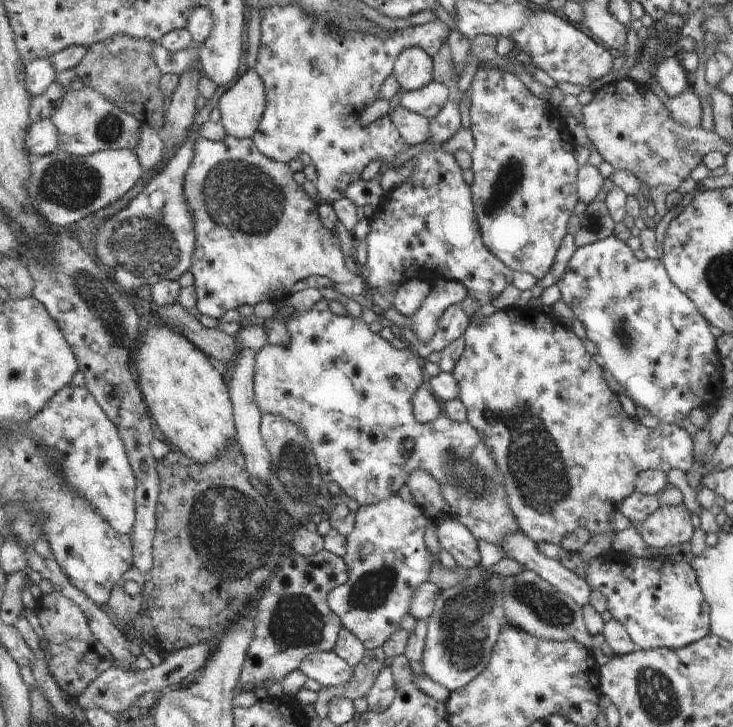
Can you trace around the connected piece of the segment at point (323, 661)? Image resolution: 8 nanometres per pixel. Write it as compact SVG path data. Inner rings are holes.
M323 651L309 655L299 670L309 679L319 681L323 686L344 685L353 678L353 666L337 653Z

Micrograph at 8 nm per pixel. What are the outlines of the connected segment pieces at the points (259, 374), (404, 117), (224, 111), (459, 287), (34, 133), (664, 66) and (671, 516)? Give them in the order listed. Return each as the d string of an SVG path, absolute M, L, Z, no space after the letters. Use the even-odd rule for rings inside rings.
M322 299L308 311L291 313L290 317L285 320L285 324L293 336L293 342L287 345L277 345L274 343L267 343L260 351L257 352L257 371L254 376L254 393L256 394L256 401L259 408L263 413L269 413L285 417L287 420L294 422L299 428L304 430L307 435L311 448L316 454L318 465L320 466L322 480L324 482L336 482L340 484L343 490L345 498L351 498L356 500L360 507L367 505L377 504L382 500L387 500L391 497L396 497L399 494L399 490L407 485L408 478L413 471L417 469L423 469L430 472L442 486L444 492L445 502L447 506L447 515L453 517L456 521L465 525L465 528L469 529L476 540L483 540L483 542L489 542L489 544L498 544L502 541L502 538L507 534L513 534L518 530L516 520L510 513L505 495L503 485L501 484L501 477L497 470L496 464L492 461L490 451L484 445L484 441L480 439L476 429L472 427L466 420L462 423L449 420L444 414L442 414L437 420L430 423L422 423L416 419L414 415L414 396L415 393L427 383L427 374L424 372L423 359L415 353L409 346L406 346L402 350L393 348L389 341L384 340L379 334L374 334L373 330L369 330L369 324L363 322L360 318L351 318L345 315L337 316L331 312L331 306L329 306L329 300ZM405 438L410 438L414 445L412 446L411 455L405 457L401 452L401 442Z
M397 105L389 115L410 145L428 142L431 136L430 119L403 105Z
M249 69L220 97L217 107L229 135L251 139L260 127L267 103L263 79Z
M437 277L431 280L432 291L410 316L413 330L423 342L431 342L438 329L445 308L466 297L462 283Z
M51 119L38 123L31 122L26 147L32 158L50 155L59 150L60 132L57 125Z
M679 57L662 58L655 68L653 78L668 97L677 96L691 89L691 78L684 71Z
M683 503L663 505L647 516L639 526L634 527L645 544L655 548L677 546L689 542L693 527L690 523L690 512Z

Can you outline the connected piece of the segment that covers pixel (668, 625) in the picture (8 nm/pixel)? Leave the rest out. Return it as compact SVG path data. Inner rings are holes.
M612 549L587 560L586 563L589 563L589 568L586 568L586 576L583 580L588 584L590 590L599 591L606 598L606 609L609 614L625 629L639 650L661 647L677 650L710 633L708 625L709 607L701 594L690 563L667 562L667 560L660 560L655 556L650 558L633 557Z

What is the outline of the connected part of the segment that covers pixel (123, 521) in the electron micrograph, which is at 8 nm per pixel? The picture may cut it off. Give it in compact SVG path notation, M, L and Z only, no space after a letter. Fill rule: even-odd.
M85 385L64 386L27 426L44 451L48 455L53 455L62 464L62 471L68 483L73 485L80 495L87 497L117 532L131 536L136 526L137 479L117 425L107 416L93 393Z

